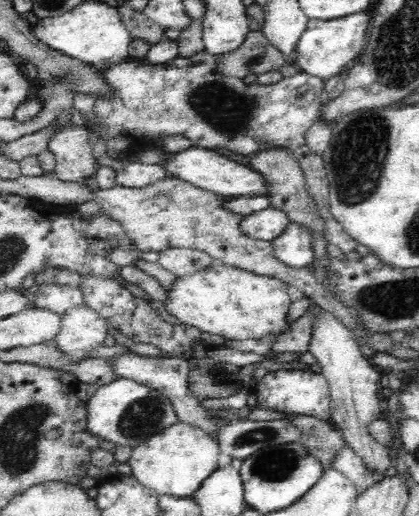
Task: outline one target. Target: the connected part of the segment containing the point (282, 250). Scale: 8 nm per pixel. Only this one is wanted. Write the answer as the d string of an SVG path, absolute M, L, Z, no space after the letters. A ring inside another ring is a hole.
M290 222L285 232L272 240L272 245L275 258L287 267L307 267L315 259L310 231L295 222Z

